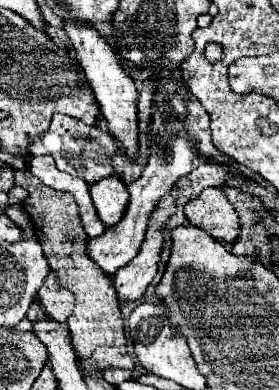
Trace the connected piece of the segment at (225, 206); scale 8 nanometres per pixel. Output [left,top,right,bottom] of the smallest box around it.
[184,187,238,243]

